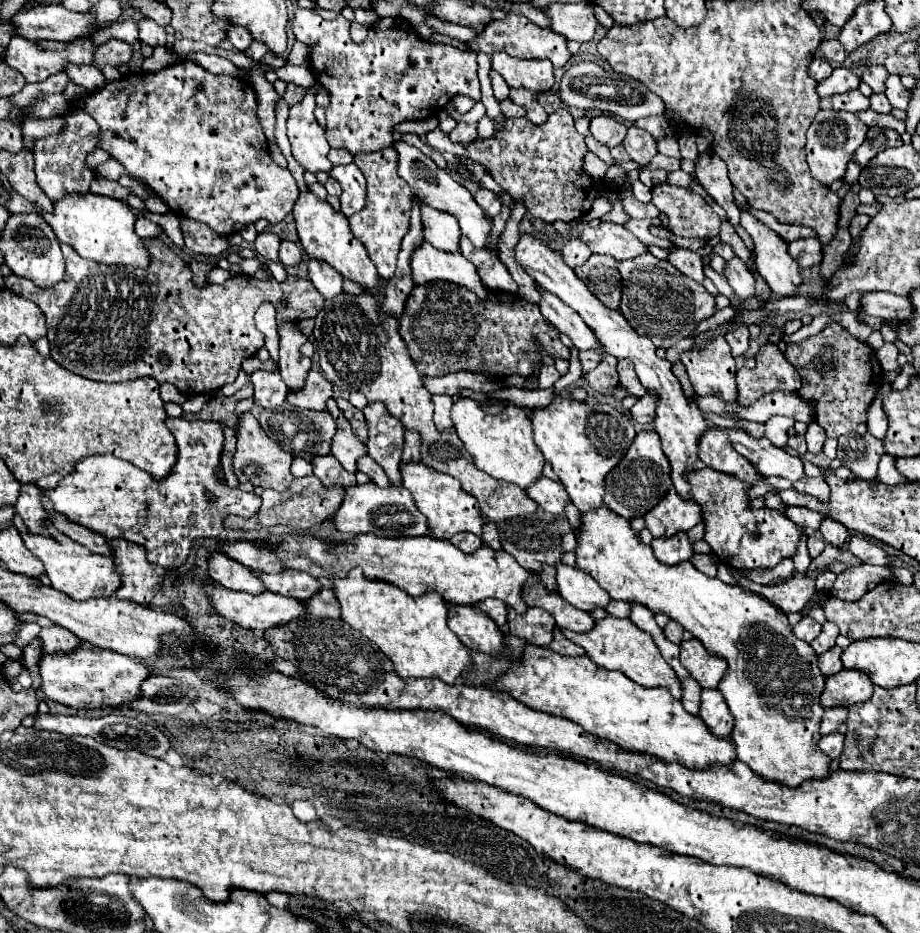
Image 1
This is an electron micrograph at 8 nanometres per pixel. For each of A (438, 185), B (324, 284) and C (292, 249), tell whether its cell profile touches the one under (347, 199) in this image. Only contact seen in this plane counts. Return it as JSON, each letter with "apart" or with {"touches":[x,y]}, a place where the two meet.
{"A":"apart","B":"apart","C":"apart"}

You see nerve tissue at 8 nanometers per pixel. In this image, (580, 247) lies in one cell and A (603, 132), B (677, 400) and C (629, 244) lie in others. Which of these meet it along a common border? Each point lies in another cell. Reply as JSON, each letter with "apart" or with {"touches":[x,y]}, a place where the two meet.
{"A":"apart","B":{"touches":[565,261]},"C":{"touches":[585,242]}}

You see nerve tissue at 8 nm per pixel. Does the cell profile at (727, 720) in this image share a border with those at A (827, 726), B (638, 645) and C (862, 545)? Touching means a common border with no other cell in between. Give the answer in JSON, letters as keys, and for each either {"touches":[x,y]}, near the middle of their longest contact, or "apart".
{"A":"apart","B":"apart","C":"apart"}

